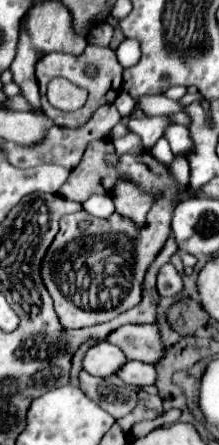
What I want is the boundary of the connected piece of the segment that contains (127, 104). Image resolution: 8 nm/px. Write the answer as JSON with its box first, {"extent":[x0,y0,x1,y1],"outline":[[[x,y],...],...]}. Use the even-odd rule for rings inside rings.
{"extent":[115,92,135,118],"outline":[[[121,92],[121,94],[117,96],[117,100],[115,100],[115,106],[117,106],[117,110],[119,110],[119,114],[121,114],[123,118],[129,118],[129,116],[133,114],[135,102],[133,102],[133,98],[129,98],[125,92]]]}

